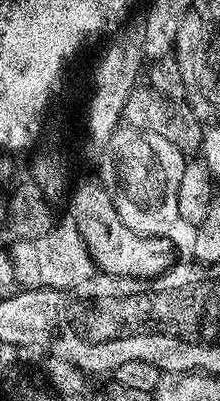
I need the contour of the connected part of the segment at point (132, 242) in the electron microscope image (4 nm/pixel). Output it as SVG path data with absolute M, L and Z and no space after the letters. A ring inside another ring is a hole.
M86 202L81 210L71 215L71 220L77 225L94 265L106 276L136 276L139 280L147 280L154 276L162 276L175 263L172 244L174 241L170 237L140 236L133 233L120 220L115 206L108 202Z

